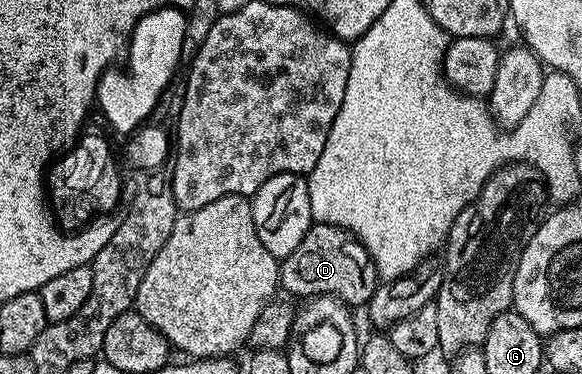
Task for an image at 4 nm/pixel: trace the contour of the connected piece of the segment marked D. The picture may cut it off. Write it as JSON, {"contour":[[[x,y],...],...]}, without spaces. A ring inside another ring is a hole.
{"contour":[[[311,223],[308,234],[304,234],[304,242],[300,242],[300,246],[296,246],[296,250],[292,250],[292,254],[281,257],[278,278],[283,293],[291,292],[294,296],[302,296],[301,298],[334,296],[347,306],[369,304],[372,294],[380,283],[378,271],[368,250],[351,232],[345,232],[340,226],[316,223]]]}

